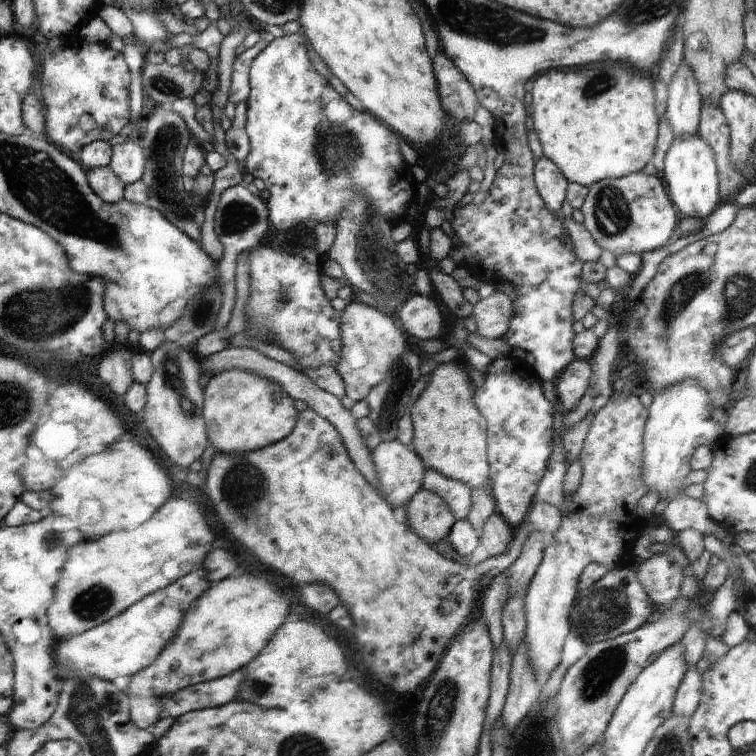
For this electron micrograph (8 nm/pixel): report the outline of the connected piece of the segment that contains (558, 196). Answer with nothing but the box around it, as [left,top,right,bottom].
[533,156,569,215]

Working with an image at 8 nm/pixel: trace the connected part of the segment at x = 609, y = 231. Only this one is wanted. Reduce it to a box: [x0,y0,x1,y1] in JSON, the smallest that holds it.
[580,171,680,258]

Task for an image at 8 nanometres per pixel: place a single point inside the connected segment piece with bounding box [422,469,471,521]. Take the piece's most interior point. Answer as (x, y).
(457, 496)

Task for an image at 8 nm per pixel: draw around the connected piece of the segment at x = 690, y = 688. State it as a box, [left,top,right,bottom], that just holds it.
[672,665,701,719]

